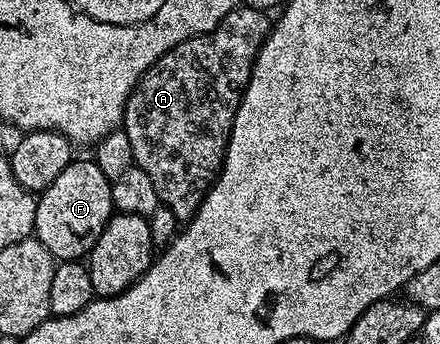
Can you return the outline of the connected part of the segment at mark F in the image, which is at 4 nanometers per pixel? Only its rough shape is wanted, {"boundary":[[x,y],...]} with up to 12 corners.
{"boundary":[[74,159],[37,198],[59,262],[92,251],[115,212],[109,179]]}

